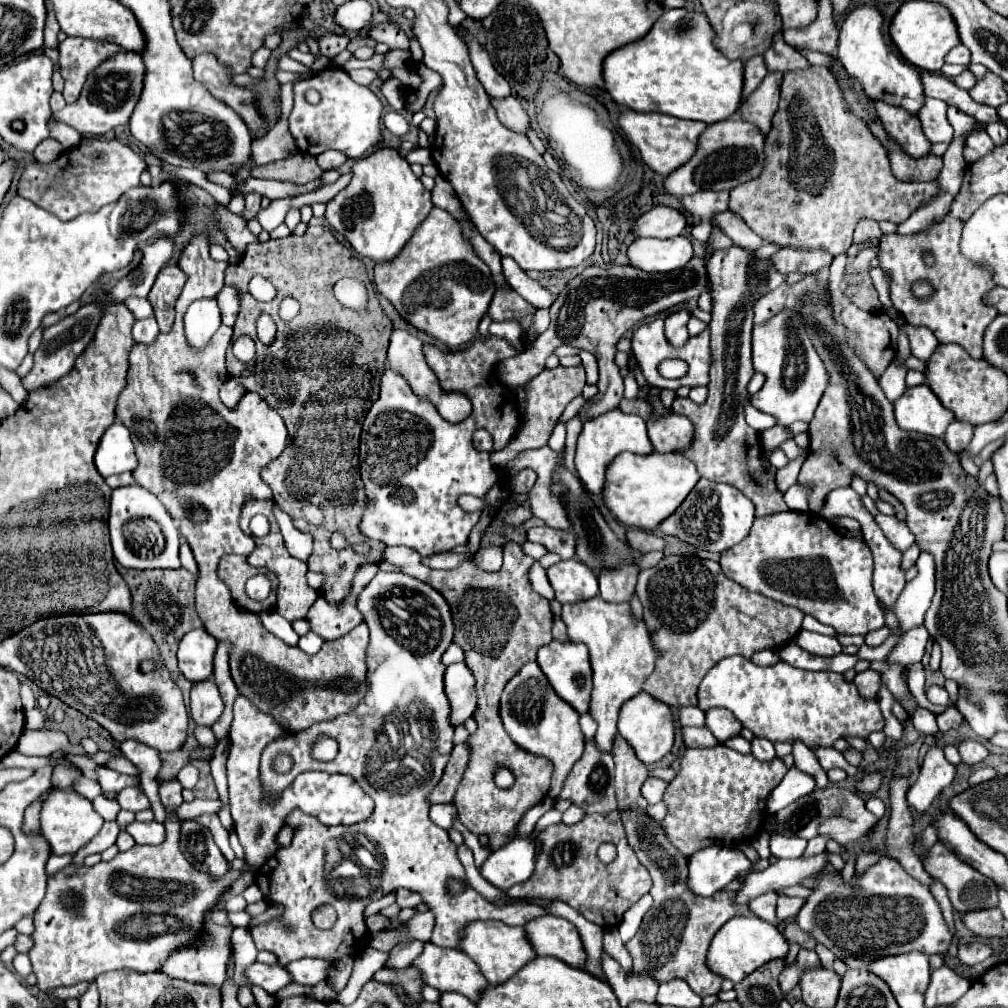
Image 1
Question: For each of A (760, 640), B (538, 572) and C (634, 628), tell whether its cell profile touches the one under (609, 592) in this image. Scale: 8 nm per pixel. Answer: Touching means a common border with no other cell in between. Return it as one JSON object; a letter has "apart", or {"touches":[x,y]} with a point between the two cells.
{"A":{"touches":[636,580]},"B":"apart","C":{"touches":[612,601]}}

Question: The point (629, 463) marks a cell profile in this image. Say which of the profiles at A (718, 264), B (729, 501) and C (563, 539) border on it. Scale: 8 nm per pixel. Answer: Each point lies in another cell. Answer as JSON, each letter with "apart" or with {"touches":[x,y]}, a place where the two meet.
{"A":{"touches":[691,461]},"B":{"touches":[679,506]},"C":"apart"}

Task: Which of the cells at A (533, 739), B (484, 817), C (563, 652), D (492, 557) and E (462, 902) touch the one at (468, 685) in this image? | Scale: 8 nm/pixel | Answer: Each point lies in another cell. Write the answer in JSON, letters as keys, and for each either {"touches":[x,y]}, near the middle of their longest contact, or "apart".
{"A":"apart","B":{"touches":[475,685]},"C":"apart","D":"apart","E":{"touches":[448,698]}}

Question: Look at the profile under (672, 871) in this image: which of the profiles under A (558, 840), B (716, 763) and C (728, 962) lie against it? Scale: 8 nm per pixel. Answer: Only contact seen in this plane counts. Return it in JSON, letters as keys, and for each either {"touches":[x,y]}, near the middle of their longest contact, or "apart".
{"A":{"touches":[634,852]},"B":{"touches":[671,842]},"C":{"touches":[711,942]}}

